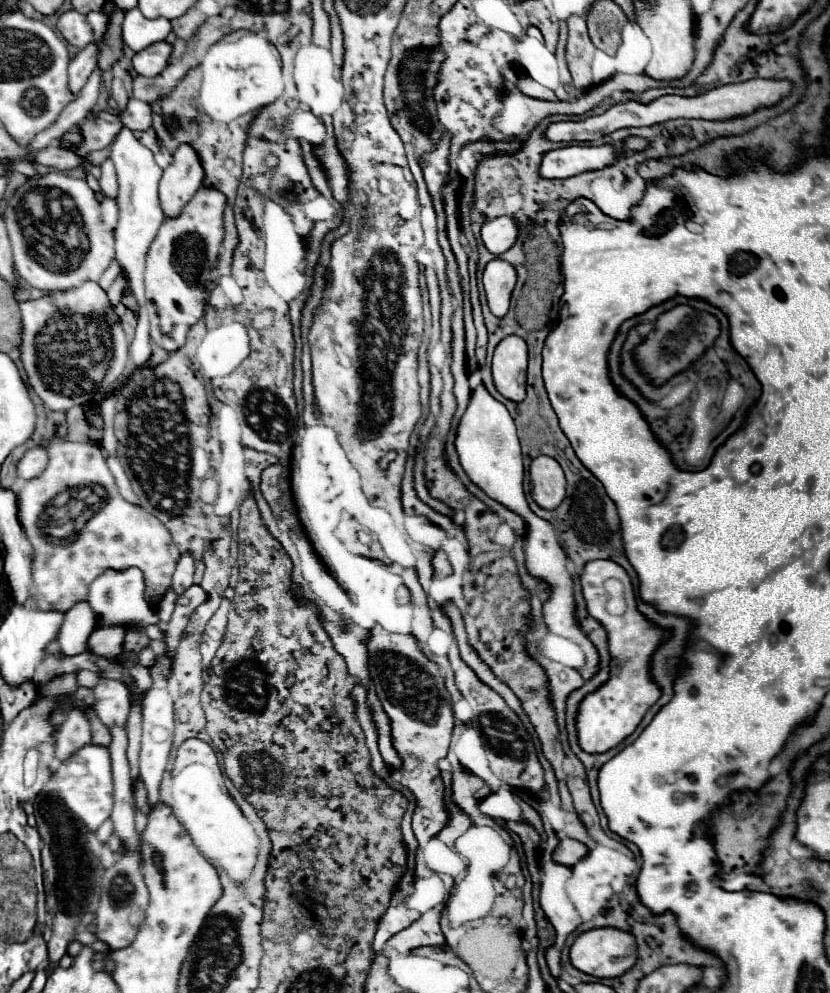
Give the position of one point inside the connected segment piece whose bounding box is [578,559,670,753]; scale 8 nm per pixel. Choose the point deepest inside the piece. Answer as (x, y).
(607, 717)

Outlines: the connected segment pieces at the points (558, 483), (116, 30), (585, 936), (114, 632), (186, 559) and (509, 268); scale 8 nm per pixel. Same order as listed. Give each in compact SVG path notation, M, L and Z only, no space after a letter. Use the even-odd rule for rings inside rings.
M540 455L530 465L532 497L544 509L556 509L566 497L566 475L554 457Z
M114 11L112 21L110 21L110 31L108 31L108 37L102 45L102 53L98 59L98 67L104 71L110 71L122 59L122 49L124 49L122 23L124 23L124 13Z
M598 927L584 931L576 937L572 949L570 949L570 961L576 969L596 975L596 977L618 977L626 973L630 967L634 967L638 959L636 953L636 937L630 931L612 929L612 927Z
M94 629L90 635L90 649L102 657L116 659L122 653L122 641L124 641L126 629Z
M186 551L184 555L180 555L176 563L176 571L172 577L174 591L182 593L184 589L188 589L188 585L192 585L192 577L194 577L194 557L190 551Z
M494 259L492 263L486 265L484 289L486 289L490 311L496 317L504 317L508 313L510 301L512 301L512 291L516 287L516 279L518 279L518 273L516 273L514 265L508 261Z

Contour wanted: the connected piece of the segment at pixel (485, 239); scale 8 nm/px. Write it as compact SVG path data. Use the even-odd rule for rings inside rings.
M498 217L494 221L488 221L482 227L480 241L490 253L500 255L518 241L520 233L522 233L522 227L514 217Z

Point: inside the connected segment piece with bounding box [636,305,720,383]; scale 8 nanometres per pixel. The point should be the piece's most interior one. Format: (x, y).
(681, 336)

